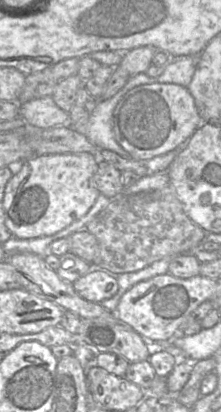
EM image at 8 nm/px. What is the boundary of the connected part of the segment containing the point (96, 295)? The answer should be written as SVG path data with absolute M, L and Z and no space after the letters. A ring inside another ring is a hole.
M92 268L87 274L74 281L73 287L85 300L101 303L117 293L116 276L102 268Z

